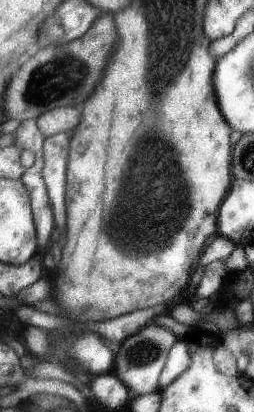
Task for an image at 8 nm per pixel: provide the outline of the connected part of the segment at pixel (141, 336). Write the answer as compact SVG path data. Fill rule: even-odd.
M149 322L149 325L145 325L135 335L121 341L111 373L126 385L132 396L142 396L155 391L159 388L158 377L167 359L169 348L176 339L177 337L167 328L151 325Z

